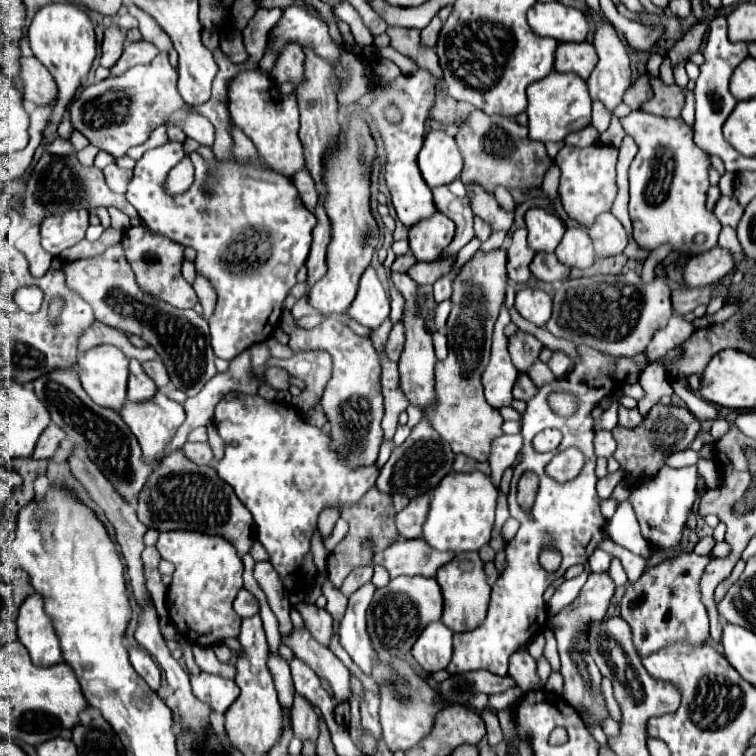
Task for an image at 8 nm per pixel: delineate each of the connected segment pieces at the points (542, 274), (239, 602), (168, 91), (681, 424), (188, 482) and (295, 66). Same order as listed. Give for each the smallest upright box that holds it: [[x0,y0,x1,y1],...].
[[530,252,570,282],[234,588,258,618],[68,52,184,158],[612,404,700,486],[138,450,252,556],[272,44,304,88]]

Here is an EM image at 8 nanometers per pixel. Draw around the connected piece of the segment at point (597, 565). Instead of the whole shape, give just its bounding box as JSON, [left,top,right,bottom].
[588,548,614,574]

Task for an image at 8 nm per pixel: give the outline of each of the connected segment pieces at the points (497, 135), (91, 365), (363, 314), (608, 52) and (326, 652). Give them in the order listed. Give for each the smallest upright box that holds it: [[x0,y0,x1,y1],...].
[[456,110,552,200],[78,346,128,408],[348,266,390,330],[586,14,632,112],[282,628,350,702]]

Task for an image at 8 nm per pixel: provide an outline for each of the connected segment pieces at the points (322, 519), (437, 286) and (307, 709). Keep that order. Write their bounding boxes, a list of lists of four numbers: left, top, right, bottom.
[[318,508,338,538],[434,274,452,302],[290,694,318,740]]

